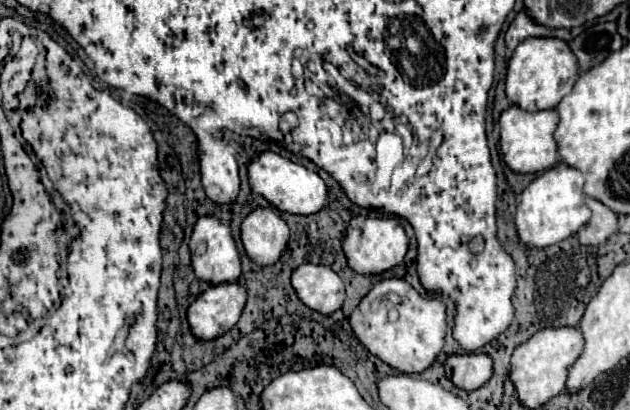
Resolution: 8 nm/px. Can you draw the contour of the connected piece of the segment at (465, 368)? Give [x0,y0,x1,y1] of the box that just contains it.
[445,353,493,391]

